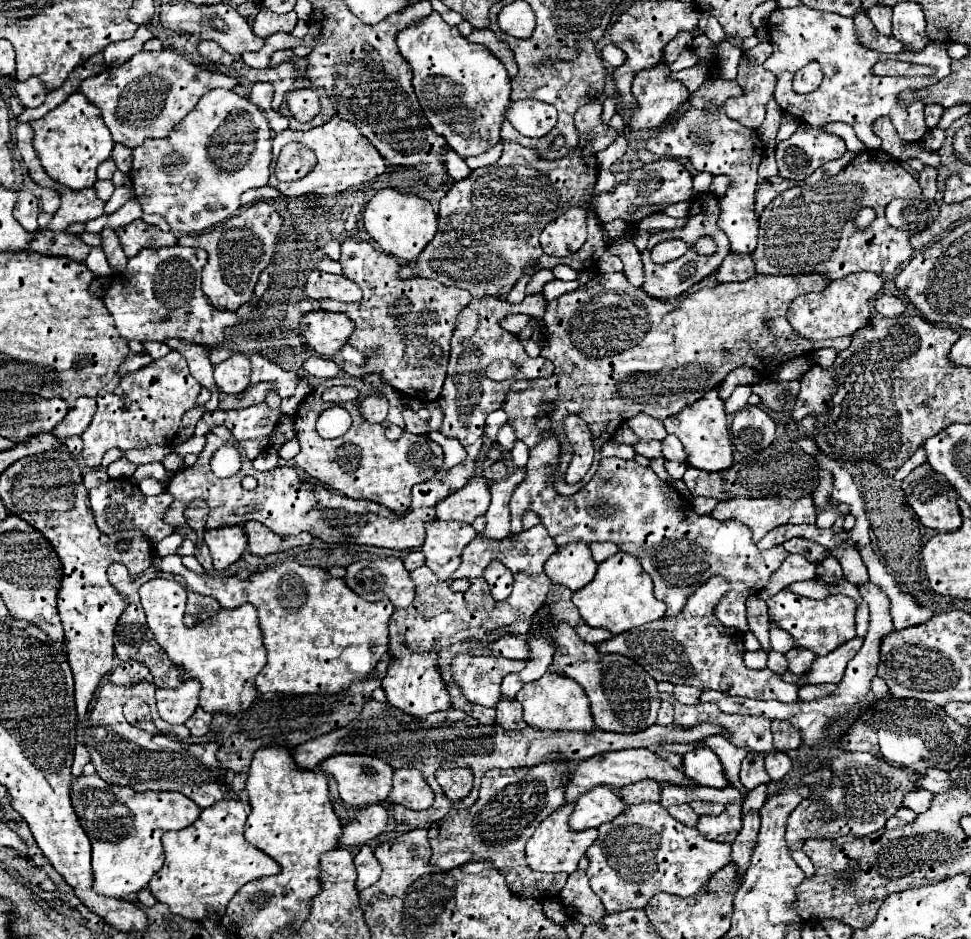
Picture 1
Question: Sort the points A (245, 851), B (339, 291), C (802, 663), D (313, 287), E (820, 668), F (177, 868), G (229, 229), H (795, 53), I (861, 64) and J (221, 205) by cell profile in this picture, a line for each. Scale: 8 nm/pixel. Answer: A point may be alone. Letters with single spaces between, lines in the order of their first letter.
A F
B D
C
E
G
H I
J

